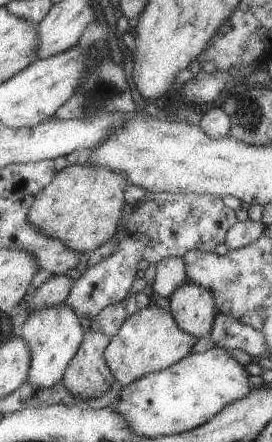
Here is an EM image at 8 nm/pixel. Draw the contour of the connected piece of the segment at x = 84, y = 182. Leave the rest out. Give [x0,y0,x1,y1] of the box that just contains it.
[28,159,122,252]

